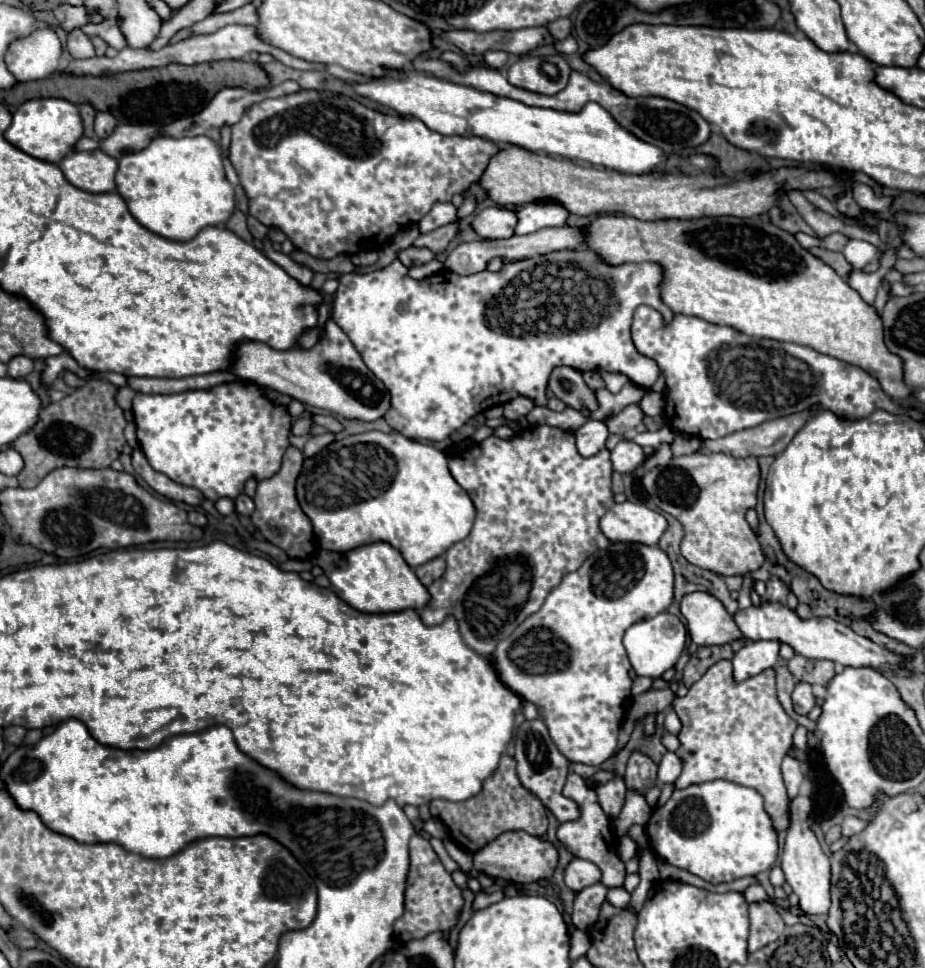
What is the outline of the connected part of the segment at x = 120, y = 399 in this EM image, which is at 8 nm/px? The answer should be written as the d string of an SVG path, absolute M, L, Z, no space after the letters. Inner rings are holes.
M123 386L123 388L119 388L119 392L117 392L117 404L119 404L125 412L129 412L129 410L131 410L131 400L133 400L133 396L135 396L135 390L131 390L129 386Z

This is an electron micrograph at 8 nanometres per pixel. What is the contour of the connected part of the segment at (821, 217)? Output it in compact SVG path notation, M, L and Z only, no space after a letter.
M789 192L789 200L791 204L797 208L797 212L803 216L803 220L813 228L813 232L823 238L831 232L841 232L849 238L861 238L861 240L867 240L871 242L873 246L877 246L879 252L883 252L883 244L879 240L879 236L875 232L865 232L857 226L851 226L851 224L845 224L845 220L839 220L835 216L829 216L825 212L821 212L819 208L815 208L801 192Z

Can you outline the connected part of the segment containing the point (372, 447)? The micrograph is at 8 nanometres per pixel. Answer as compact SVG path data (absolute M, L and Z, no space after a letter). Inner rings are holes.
M371 430L371 432L363 432L363 434L355 434L355 436L347 436L339 442L333 442L329 444L327 448L323 448L319 454L311 456L311 458L305 458L303 462L303 470L297 478L297 500L301 504L301 510L307 514L307 518L311 520L313 524L313 532L315 532L315 538L317 542L321 544L323 550L329 550L329 552L349 552L353 548L359 548L359 546L365 546L365 544L371 544L371 542L389 542L393 548L397 548L405 562L411 566L411 568L417 568L437 556L441 556L451 544L457 544L461 542L469 532L471 532L471 526L473 526L473 518L475 518L475 506L469 498L469 494L453 480L453 476L449 474L449 468L447 468L447 456L443 452L439 452L437 448L433 448L431 444L425 444L425 442L417 442L417 440L411 440L411 438L405 438L403 434L397 434L397 432L389 432L389 434L383 434L383 432L377 432L377 430Z

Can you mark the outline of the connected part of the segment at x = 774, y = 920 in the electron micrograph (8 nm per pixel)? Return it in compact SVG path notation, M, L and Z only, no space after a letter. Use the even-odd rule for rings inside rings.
M763 900L763 902L749 904L749 918L751 918L749 952L755 952L755 950L775 942L785 930L785 922L783 922L775 902Z

